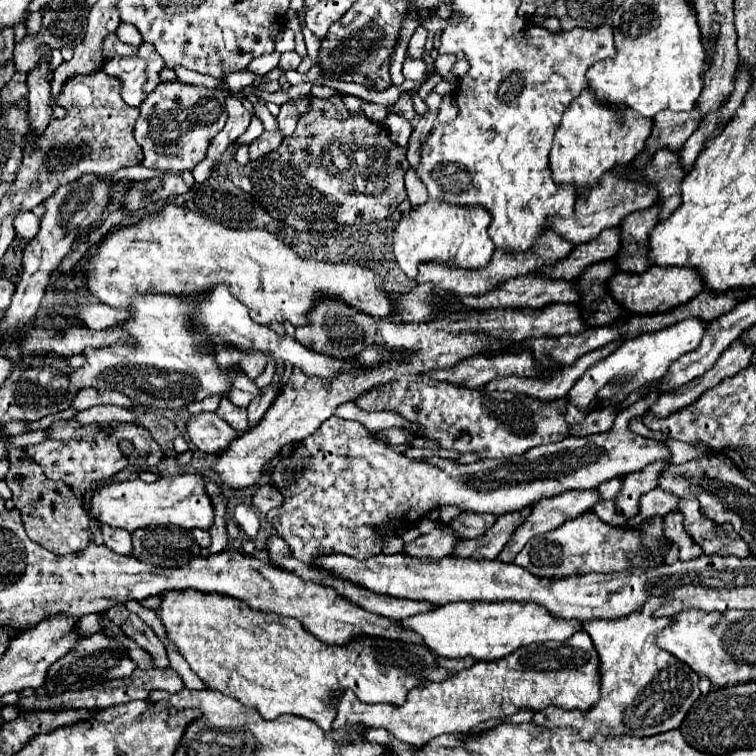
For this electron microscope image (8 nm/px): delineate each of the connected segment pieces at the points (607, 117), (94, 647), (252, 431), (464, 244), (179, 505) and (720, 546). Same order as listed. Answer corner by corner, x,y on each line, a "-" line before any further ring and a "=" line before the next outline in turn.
583,90
581,98
575,100
563,114
563,122
555,132
553,148
549,154
551,174
557,186
571,184
575,192
583,192
599,184
599,176
607,170
615,168
619,162
633,162
635,156
645,148
645,140
649,138
653,126
653,118
627,118
623,126
615,122
615,114
605,106
599,106
595,98
591,98
589,90
=
97,632
93,636
81,638
71,652
61,656
47,670
45,690
51,696
63,694
67,690
83,690
83,688
97,686
99,682
109,682
109,680
117,680
117,678
129,678
133,674
133,670
135,670
135,662
131,662
131,658
127,658
127,654
123,654
123,648
115,646
115,642
107,642
107,638
103,638
103,634
=
397,364
397,366
383,366
373,372
357,374
355,378
339,378
339,382
323,382
323,378
307,378
303,372
295,370
283,392
275,398
271,408
265,412
261,422
255,428
249,428
241,438
235,438
231,446
221,454
221,460
217,462
215,470
221,474
223,482
231,488
247,488
257,484
261,470
267,466
267,462
285,446
293,444
307,434
313,434
323,420
331,418
339,404
355,400
363,396
373,386
383,386
395,378
401,378
403,374
419,374
419,366
411,364
=
427,200
403,214
393,232
393,254
409,280
415,280
421,262
437,262
465,270
479,270
489,264
495,246
487,236
491,216
481,206
451,206
=
179,474
173,478
159,478
153,484
143,482
139,476
133,476
127,482
113,482
95,490
91,510
101,524
123,528
127,532
147,526
179,526
185,530
207,530
215,520
215,508
211,496
205,490
201,474
=
679,500
677,506
685,516
685,530
689,536
703,548
707,556
747,556
749,546
745,540
733,530
733,526
719,526
713,520
705,518
699,510
697,500

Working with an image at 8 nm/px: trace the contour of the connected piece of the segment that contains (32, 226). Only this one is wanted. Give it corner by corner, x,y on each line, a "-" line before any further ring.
21,210
19,216
15,216
15,230
17,230
17,238
21,242
31,240
37,232
39,232
39,218
33,212
25,212

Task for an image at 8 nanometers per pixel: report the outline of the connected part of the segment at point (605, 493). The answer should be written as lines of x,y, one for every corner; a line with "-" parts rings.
613,478
611,482
601,484
601,486
599,486
599,494
601,494
601,498
603,498
603,500
615,500
615,496
621,492
619,486
621,486
621,480
619,480
619,478

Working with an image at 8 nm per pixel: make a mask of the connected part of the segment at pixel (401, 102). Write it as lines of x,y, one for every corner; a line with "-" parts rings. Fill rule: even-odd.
406,91
401,93
398,101
393,105
393,112
399,114
409,122
416,117
417,114
413,108
411,97
407,95

